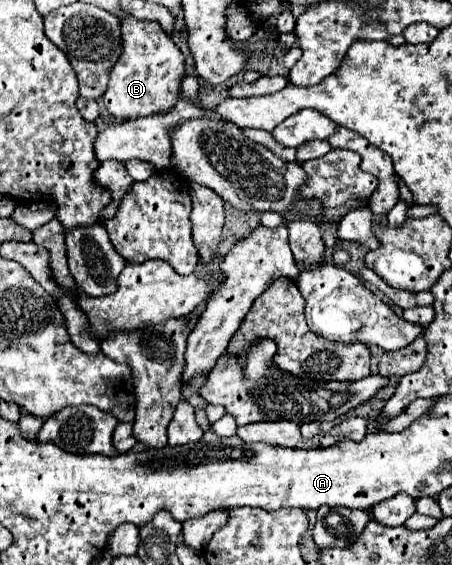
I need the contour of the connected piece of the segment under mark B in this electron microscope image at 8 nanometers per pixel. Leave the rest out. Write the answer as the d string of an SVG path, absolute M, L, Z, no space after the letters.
M134 16L122 20L122 38L122 56L112 68L108 90L102 96L102 102L108 112L120 122L128 122L140 116L164 114L172 110L180 100L182 80L186 76L184 56L180 48L166 36L158 22L136 20Z

